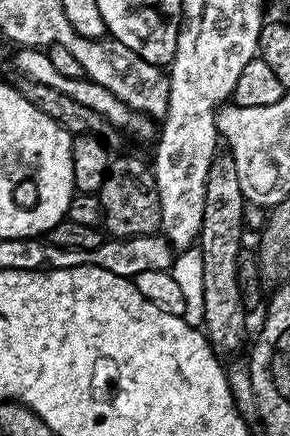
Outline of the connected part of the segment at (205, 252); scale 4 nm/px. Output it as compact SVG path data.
M220 152L214 156L208 170L203 225L197 247L203 257L203 329L206 340L221 357L239 350L247 333L249 311L238 285L238 257L244 246L245 210L247 204L240 188L235 161L228 152Z

